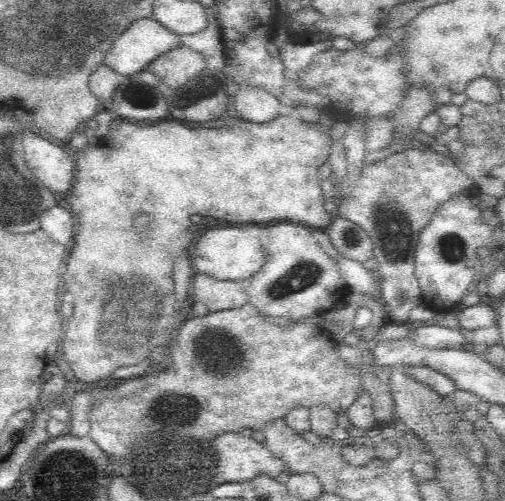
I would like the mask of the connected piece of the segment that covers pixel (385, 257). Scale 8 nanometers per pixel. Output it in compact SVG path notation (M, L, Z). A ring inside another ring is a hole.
M401 145L388 151L383 159L365 164L348 196L336 199L335 214L357 224L372 239L374 259L377 261L375 270L381 274L380 298L389 322L408 324L409 312L422 303L420 285L414 274L416 243L420 231L429 223L443 202L473 184L474 179L465 175L449 155L439 154L429 146L417 149Z

